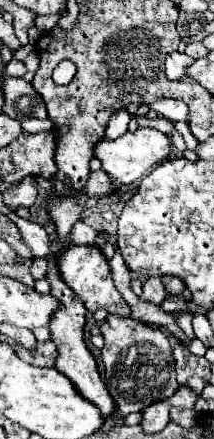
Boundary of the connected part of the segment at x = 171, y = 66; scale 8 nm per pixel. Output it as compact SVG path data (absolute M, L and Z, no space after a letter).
M178 51L166 55L166 63L164 63L166 77L168 77L168 79L174 79L174 81L180 81L180 79L186 75L186 73L184 73L186 65L190 65L192 61L194 61L192 57L188 57L188 55L184 55L184 53L178 53Z

